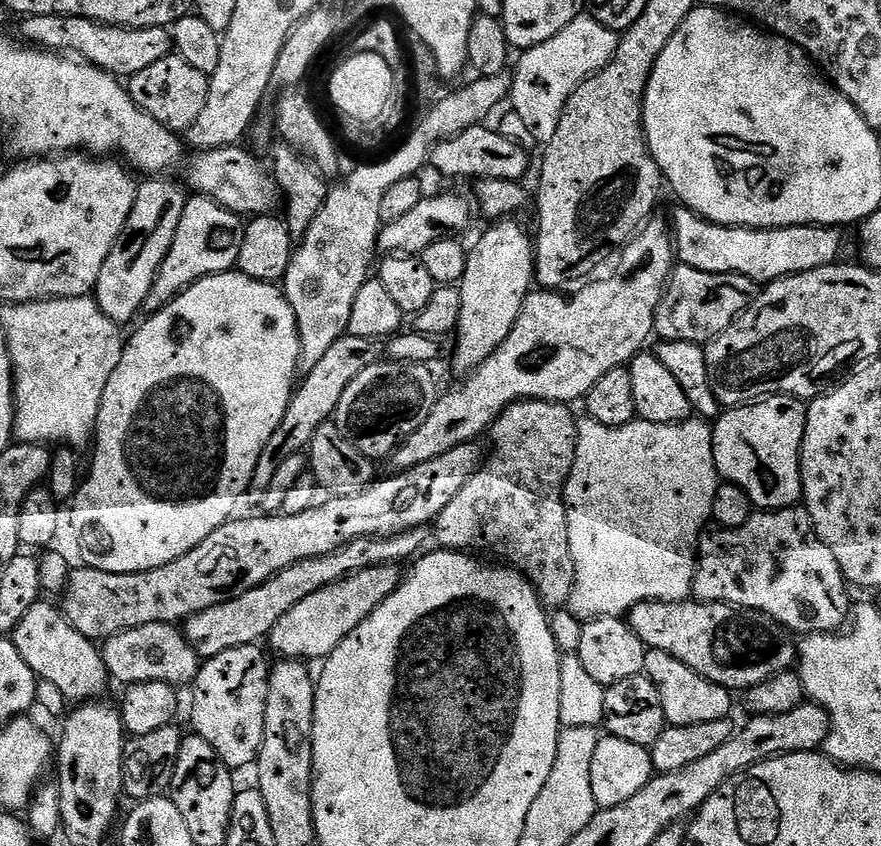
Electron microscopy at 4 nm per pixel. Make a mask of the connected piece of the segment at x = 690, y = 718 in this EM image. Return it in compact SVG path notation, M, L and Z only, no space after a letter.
M648 649L643 675L648 676L654 686L658 686L664 719L671 726L698 726L698 722L718 722L733 715L733 693L729 689L710 682L702 674L690 670L690 666L678 662L678 658L662 654L662 650Z

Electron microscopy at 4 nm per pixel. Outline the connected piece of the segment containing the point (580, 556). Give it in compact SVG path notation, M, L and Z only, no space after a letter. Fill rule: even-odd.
M587 418L576 426L576 457L574 466L564 483L564 505L568 511L568 533L570 534L570 558L574 562L576 585L570 594L567 610L581 622L597 620L603 616L627 617L628 611L647 600L678 602L692 596L692 583L696 573L696 557L700 538L705 535L710 524L712 503L716 493L718 473L712 449L712 424L700 418L689 418L681 424L655 424L642 419L634 419L626 426L611 428Z

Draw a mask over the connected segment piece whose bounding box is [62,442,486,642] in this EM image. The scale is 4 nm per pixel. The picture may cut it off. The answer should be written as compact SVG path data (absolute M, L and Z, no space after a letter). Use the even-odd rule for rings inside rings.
M469 442L454 446L438 458L430 458L430 462L397 471L397 476L388 476L385 480L377 478L369 488L362 489L358 494L332 496L325 504L323 501L317 503L315 508L306 510L306 514L248 514L243 518L233 518L218 526L218 530L214 530L214 534L210 534L210 538L206 538L197 548L190 550L190 554L154 570L134 574L110 574L106 570L87 566L73 567L68 574L68 586L62 593L64 617L70 626L74 626L74 630L78 630L78 634L93 642L106 641L114 634L134 630L138 626L179 625L194 614L202 614L202 610L210 610L210 606L230 602L246 594L246 590L254 590L254 586L294 566L294 562L334 554L339 548L358 538L390 538L406 530L428 528L436 521L438 514L442 514L442 510L450 506L450 501L457 496L458 490L462 490L462 486L466 486L466 482L470 482L472 475L480 468L486 452L478 445L479 443Z

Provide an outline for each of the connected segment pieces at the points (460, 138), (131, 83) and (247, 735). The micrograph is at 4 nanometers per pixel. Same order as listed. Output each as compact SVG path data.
M477 126L460 132L458 135L447 140L440 141L432 150L430 157L431 167L436 167L444 176L457 176L460 180L472 180L479 182L481 180L514 180L523 181L524 175L528 172L528 152L516 140L511 140L508 136L503 136L500 132L495 132L489 126Z
M175 54L154 62L147 70L134 74L127 81L126 87L130 98L150 118L162 122L172 132L187 133L190 126L201 116L202 109L206 107L206 94L208 93L208 77L202 70L194 70L186 58Z
M247 644L207 657L190 688L195 735L206 738L214 746L214 754L218 754L229 770L255 765L260 757L270 671L270 660L264 657L263 651L260 644Z

